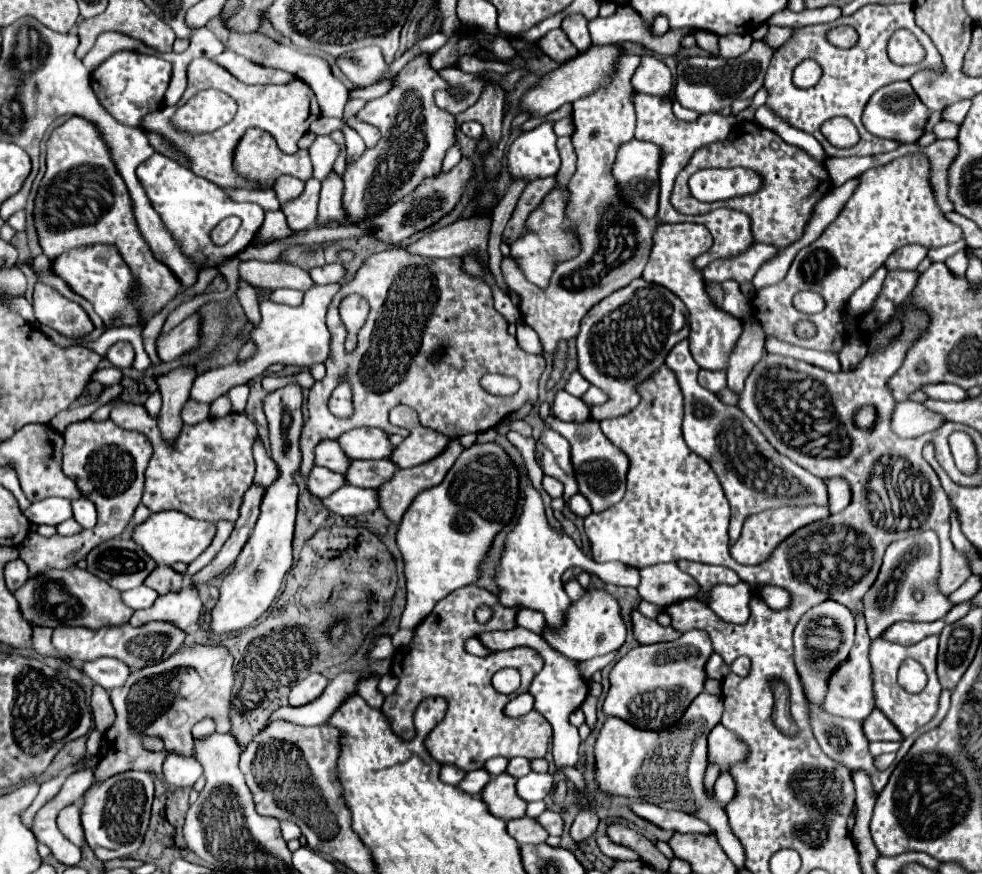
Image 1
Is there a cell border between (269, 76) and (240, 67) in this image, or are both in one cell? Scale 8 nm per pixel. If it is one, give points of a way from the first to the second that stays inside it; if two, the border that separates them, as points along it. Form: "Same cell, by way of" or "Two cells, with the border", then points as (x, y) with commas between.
Same cell, by way of (256, 72)

